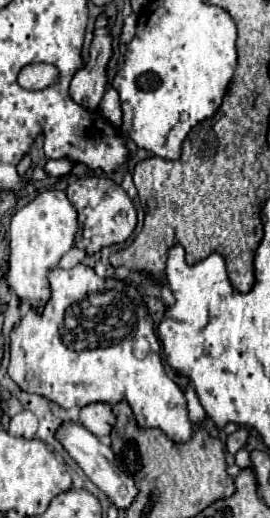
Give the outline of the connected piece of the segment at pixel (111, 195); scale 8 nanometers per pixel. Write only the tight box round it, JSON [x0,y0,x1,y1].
[67,177,137,255]

